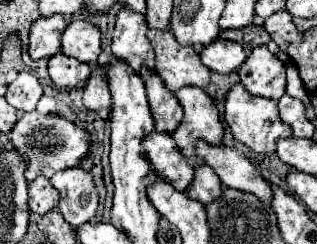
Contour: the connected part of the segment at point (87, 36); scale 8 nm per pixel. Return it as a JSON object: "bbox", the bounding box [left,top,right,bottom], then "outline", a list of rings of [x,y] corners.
{"bbox":[62,20,100,62],"outline":[[[88,20],[72,22],[62,34],[62,52],[78,62],[96,62],[100,48],[100,30]]]}

